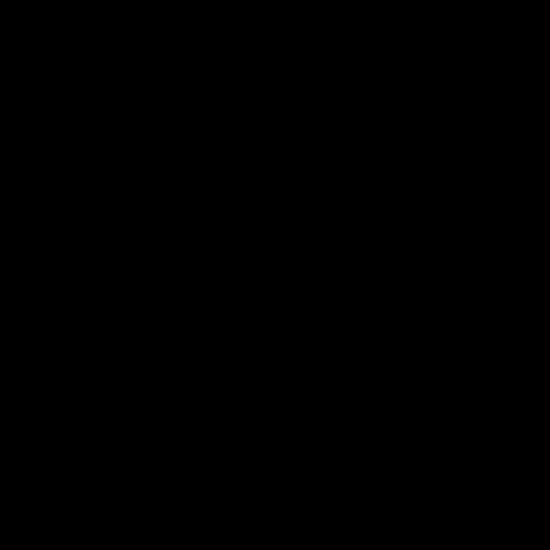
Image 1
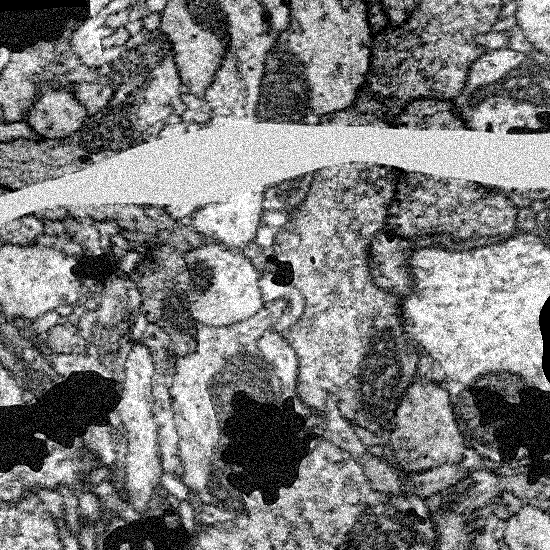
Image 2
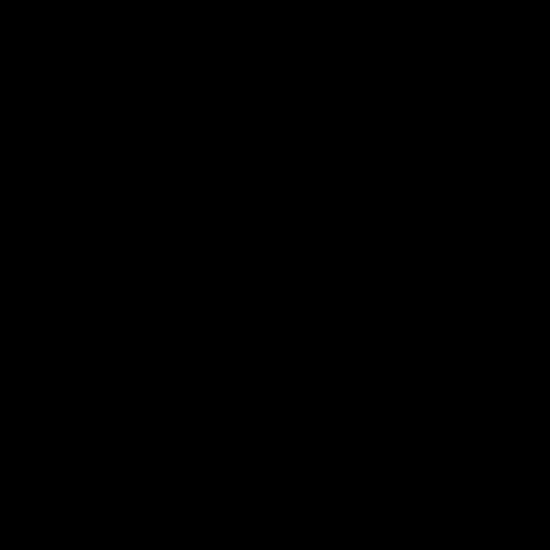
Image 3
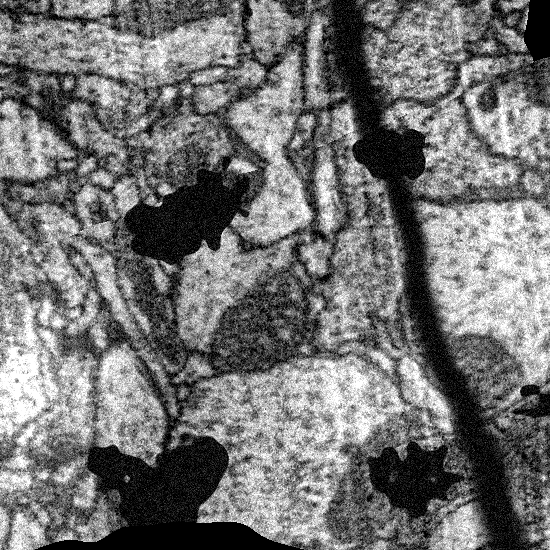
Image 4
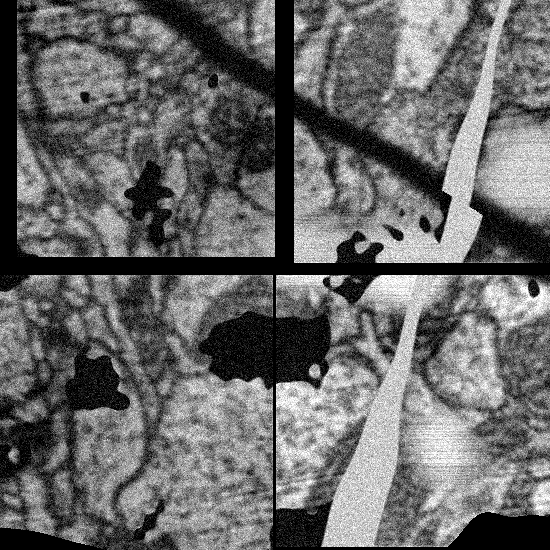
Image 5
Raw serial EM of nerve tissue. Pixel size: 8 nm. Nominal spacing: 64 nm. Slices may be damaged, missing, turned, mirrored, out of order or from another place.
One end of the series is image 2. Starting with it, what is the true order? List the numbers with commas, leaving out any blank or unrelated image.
2, 5, 4

